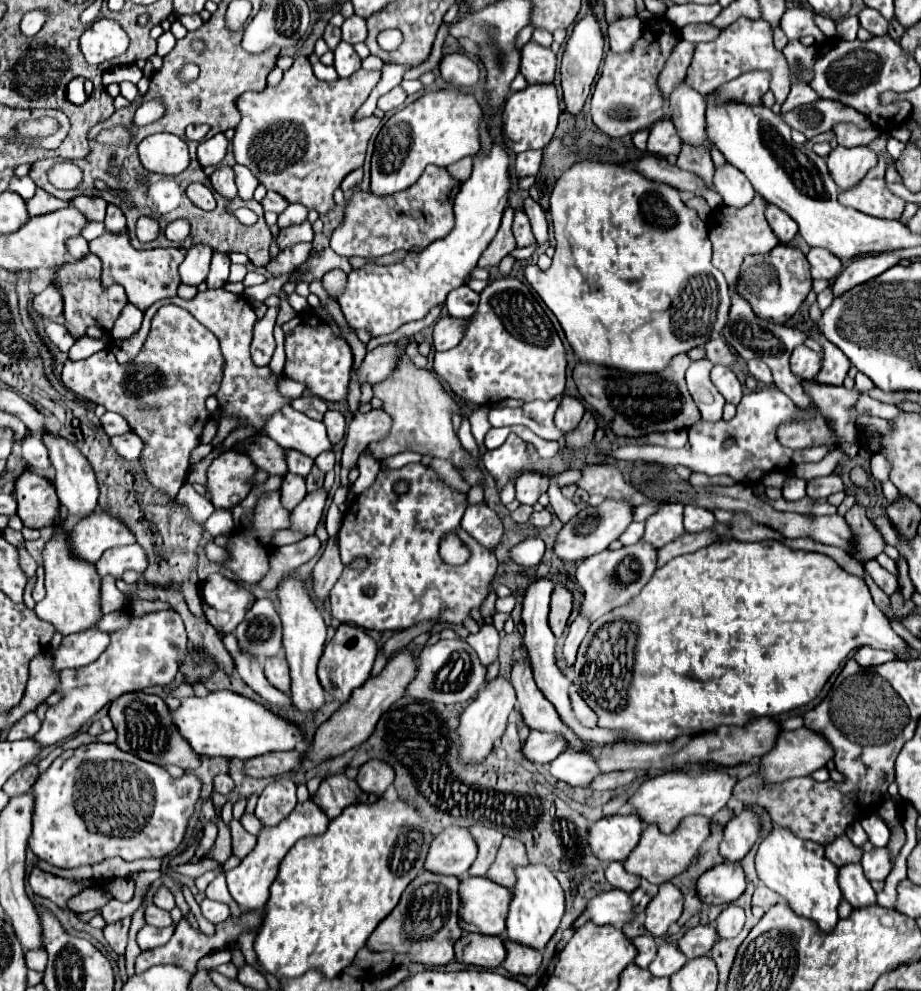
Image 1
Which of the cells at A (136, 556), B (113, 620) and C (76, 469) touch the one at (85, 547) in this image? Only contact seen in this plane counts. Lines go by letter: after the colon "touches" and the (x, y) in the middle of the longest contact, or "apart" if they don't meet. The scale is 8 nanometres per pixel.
A: touches (113, 547)
B: apart
C: touches (87, 515)

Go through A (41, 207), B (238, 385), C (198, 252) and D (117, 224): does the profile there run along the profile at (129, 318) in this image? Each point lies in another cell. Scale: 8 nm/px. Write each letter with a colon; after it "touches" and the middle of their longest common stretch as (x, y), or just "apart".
A: apart
B: touches (134, 332)
C: apart
D: apart

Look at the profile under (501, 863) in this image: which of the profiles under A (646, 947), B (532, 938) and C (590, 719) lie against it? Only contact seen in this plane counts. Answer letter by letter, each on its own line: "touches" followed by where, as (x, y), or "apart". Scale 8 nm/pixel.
A: apart
B: touches (515, 875)
C: apart

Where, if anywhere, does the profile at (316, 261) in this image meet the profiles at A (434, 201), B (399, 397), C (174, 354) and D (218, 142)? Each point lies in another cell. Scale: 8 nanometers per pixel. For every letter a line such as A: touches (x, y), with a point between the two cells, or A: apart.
A: touches (338, 253)
B: apart
C: apart
D: apart

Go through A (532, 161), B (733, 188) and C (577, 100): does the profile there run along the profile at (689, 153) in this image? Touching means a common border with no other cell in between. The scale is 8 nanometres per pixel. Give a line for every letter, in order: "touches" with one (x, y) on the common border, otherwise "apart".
A: apart
B: touches (713, 177)
C: apart

